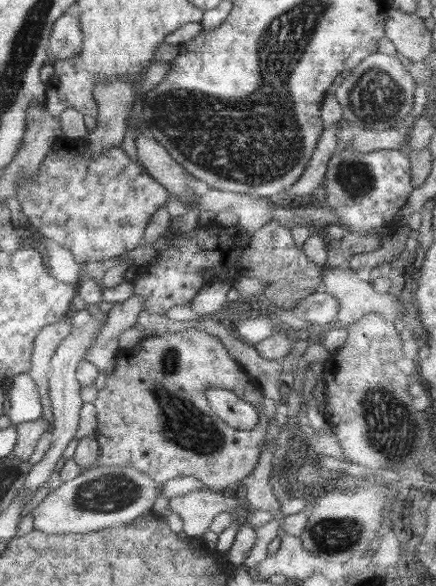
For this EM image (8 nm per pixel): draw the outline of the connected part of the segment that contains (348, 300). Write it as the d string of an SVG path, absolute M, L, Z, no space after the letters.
M322 266L322 284L320 290L338 299L337 318L344 327L358 322L364 315L376 313L383 321L394 324L397 319L402 320L405 315L402 303L396 296L386 292L380 294L374 290L374 285L369 280L362 280L355 270L350 267L326 267Z

